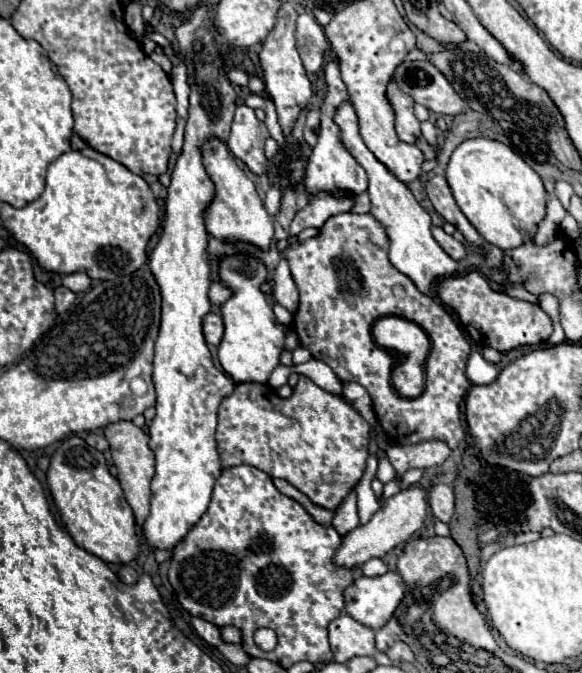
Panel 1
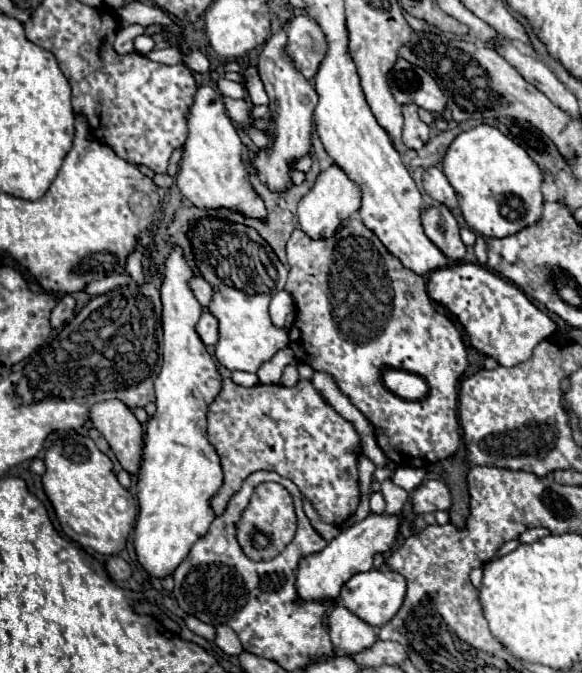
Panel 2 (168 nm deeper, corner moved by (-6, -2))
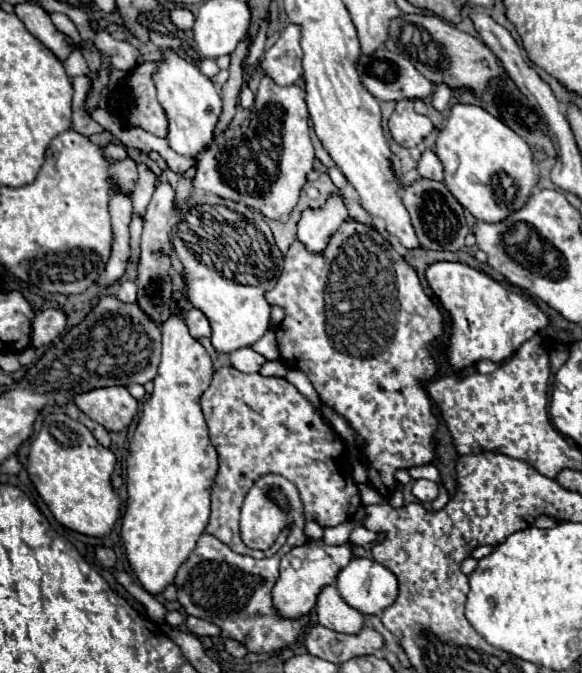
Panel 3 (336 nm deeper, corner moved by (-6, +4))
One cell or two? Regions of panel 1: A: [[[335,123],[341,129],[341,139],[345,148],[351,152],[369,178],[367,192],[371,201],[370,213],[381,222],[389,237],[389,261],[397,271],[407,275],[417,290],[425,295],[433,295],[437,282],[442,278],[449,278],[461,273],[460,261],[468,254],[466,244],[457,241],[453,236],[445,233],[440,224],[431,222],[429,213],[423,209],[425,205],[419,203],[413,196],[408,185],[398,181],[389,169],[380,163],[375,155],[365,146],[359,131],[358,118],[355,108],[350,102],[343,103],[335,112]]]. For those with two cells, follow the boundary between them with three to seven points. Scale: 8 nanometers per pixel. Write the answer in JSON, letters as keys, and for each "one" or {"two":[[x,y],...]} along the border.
{"A":{"two":[[435,224],[431,228],[432,236],[458,262]]}}

